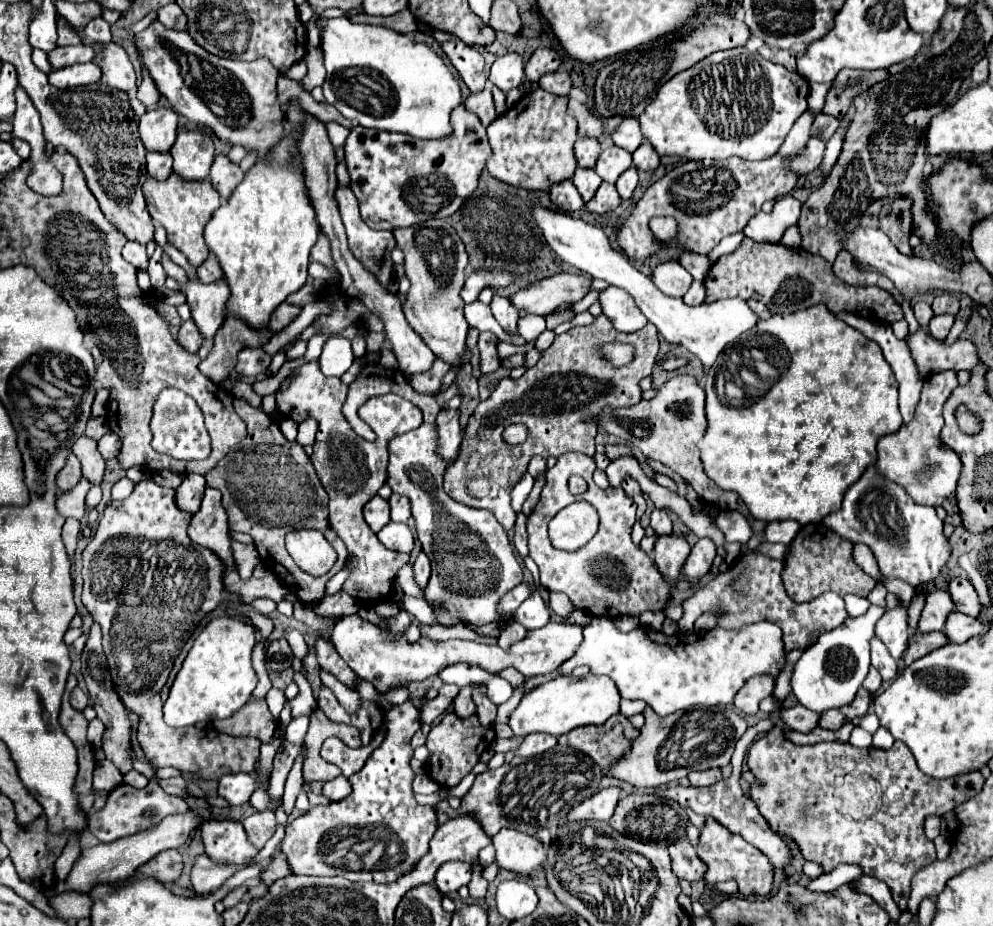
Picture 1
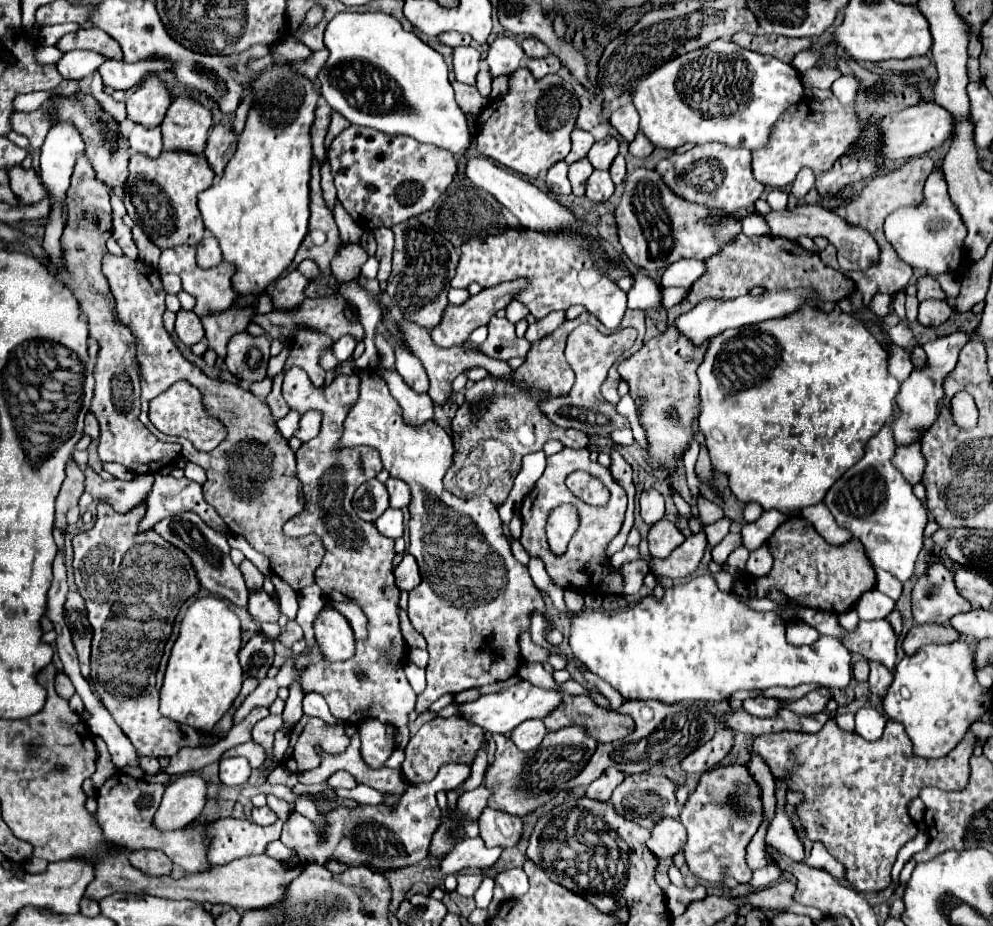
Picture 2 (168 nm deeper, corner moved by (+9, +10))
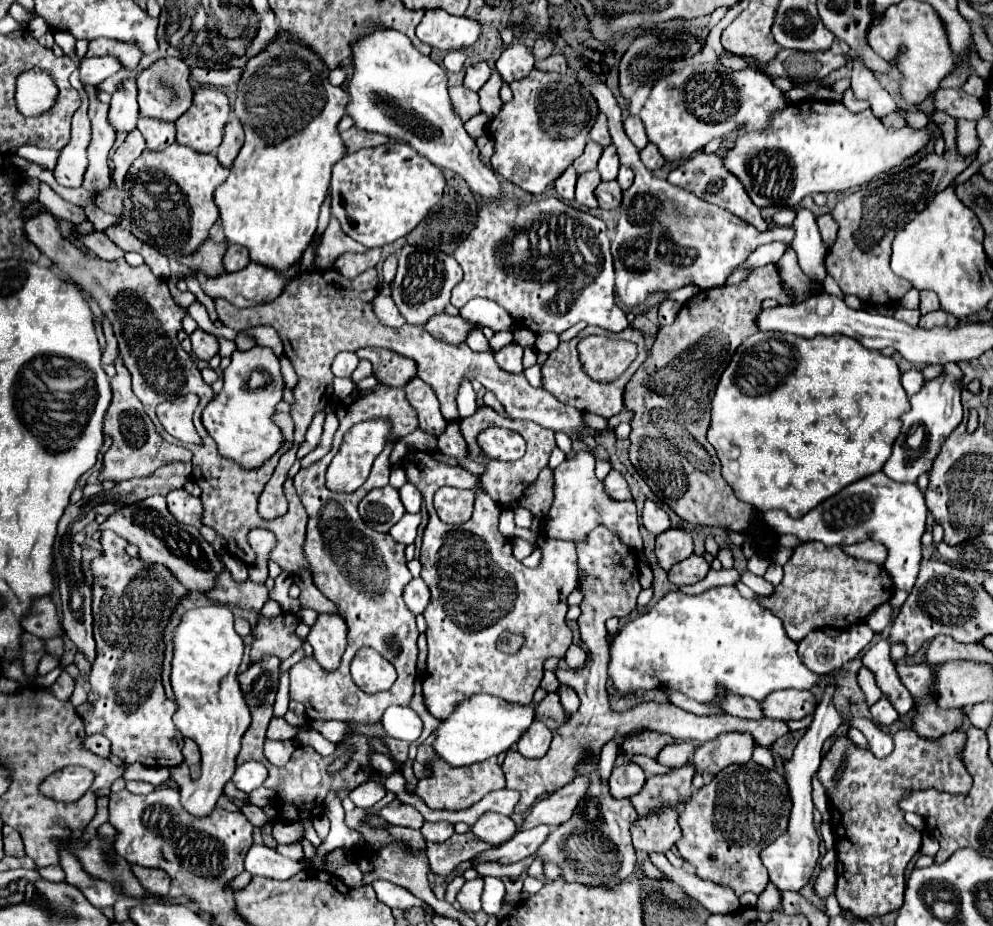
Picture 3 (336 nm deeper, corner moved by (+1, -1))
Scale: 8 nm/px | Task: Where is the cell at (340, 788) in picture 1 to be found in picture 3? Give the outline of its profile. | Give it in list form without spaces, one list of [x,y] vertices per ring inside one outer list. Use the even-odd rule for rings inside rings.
[[[365,782],[365,784],[361,784],[349,792],[349,798],[355,802],[357,808],[371,808],[383,796],[385,796],[383,786],[375,784],[375,782]]]

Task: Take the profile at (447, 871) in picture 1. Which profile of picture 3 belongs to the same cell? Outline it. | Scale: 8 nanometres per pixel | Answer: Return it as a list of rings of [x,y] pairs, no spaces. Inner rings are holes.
[[[545,824],[543,826],[535,826],[535,828],[527,830],[527,832],[517,832],[505,844],[475,856],[475,860],[471,860],[471,864],[479,864],[479,862],[513,864],[513,862],[519,862],[519,860],[531,856],[539,848],[539,844],[545,842],[549,832],[551,832],[551,826],[545,826]]]

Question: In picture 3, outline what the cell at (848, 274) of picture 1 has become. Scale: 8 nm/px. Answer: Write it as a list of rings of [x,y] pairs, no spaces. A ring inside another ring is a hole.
[[[935,112],[933,122],[943,130],[947,148],[945,156],[929,154],[913,168],[907,168],[893,176],[875,178],[869,184],[861,186],[859,192],[837,202],[837,206],[833,208],[831,216],[839,224],[839,232],[835,244],[827,252],[825,264],[827,272],[835,278],[843,294],[853,294],[863,302],[873,305],[888,305],[897,304],[912,288],[909,281],[891,272],[889,258],[891,258],[893,236],[929,204],[931,200],[929,194],[937,194],[939,190],[943,190],[947,184],[955,180],[955,176],[959,176],[975,160],[975,156],[963,158],[957,154],[955,120],[949,114]],[[861,236],[875,236],[875,245],[869,246],[869,242]]]

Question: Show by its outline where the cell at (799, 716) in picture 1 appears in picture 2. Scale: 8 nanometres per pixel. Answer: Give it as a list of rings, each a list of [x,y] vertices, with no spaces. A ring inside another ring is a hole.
[[[753,697],[743,701],[743,709],[753,717],[771,717],[771,713],[777,713],[781,709],[781,705],[779,705],[779,699]]]

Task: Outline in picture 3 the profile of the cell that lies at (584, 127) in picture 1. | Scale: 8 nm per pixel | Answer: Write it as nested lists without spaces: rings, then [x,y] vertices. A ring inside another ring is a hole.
[[[603,114],[597,116],[597,120],[595,120],[593,128],[591,128],[591,140],[595,140],[601,146],[611,144],[611,136],[609,136],[609,130],[607,130],[607,118]]]

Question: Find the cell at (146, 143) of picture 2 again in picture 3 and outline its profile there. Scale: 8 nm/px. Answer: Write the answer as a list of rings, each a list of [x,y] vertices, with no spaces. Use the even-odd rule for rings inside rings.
[[[139,118],[137,128],[145,138],[147,150],[159,152],[163,148],[169,148],[175,142],[175,124],[173,122],[163,122],[163,120],[153,120],[153,118]]]

